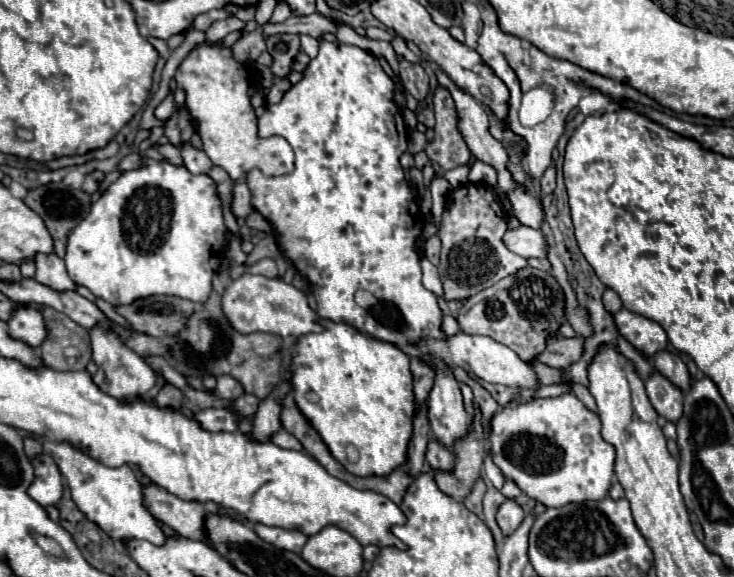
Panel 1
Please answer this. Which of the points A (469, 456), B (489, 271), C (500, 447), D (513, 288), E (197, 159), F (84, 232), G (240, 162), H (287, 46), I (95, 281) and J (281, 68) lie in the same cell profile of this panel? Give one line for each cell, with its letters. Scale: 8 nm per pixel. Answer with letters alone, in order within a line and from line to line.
A
B
C
D
E
F I
G
H J

